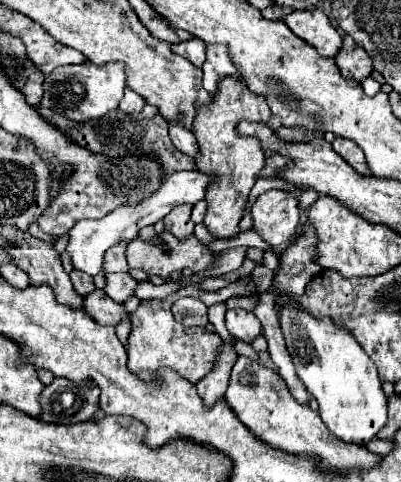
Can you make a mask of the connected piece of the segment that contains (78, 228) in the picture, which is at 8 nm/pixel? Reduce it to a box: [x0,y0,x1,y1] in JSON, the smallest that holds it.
[66,170,214,276]

